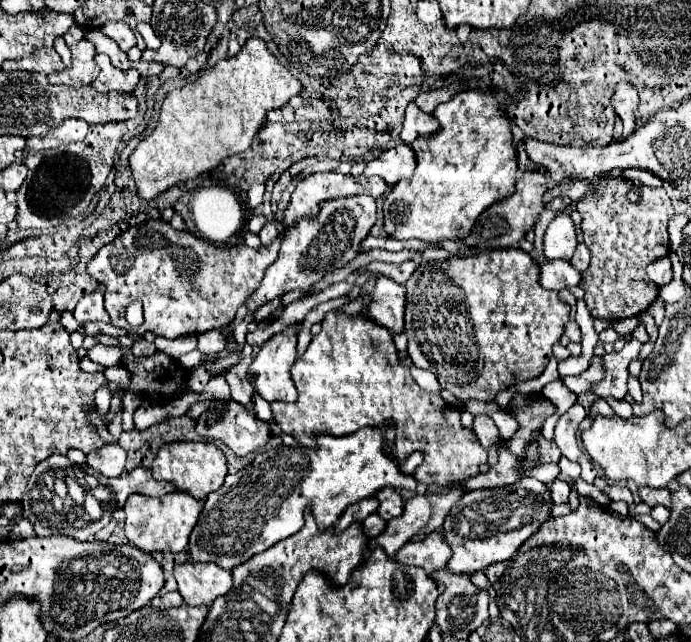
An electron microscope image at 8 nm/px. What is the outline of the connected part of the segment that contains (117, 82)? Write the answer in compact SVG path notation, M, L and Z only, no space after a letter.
M98 53L94 59L96 59L96 65L100 67L100 73L92 85L98 91L118 91L118 93L132 93L134 91L138 79L140 79L138 71L132 71L132 69L120 71L102 53Z

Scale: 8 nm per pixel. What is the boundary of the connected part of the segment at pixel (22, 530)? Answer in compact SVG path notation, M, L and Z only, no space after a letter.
M20 519L20 521L14 525L14 529L12 529L12 533L10 533L10 539L28 539L28 537L36 537L34 525L32 525L28 519Z

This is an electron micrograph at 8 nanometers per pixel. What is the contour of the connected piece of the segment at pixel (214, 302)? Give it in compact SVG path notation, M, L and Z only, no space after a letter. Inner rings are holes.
M150 219L142 225L130 227L124 231L124 235L116 237L110 245L104 245L96 257L88 265L88 273L98 279L104 287L104 305L106 311L112 317L112 325L118 325L130 333L144 335L146 331L152 331L156 335L164 337L180 337L180 335L198 335L206 333L210 329L226 327L232 323L238 307L256 291L260 285L264 271L272 261L278 257L282 235L276 237L276 241L270 247L260 247L260 249L250 249L250 247L216 247L204 239L194 237L188 231L176 231L170 227L170 223L162 219ZM132 301L142 301L144 307L144 323L140 327L132 327L124 311Z

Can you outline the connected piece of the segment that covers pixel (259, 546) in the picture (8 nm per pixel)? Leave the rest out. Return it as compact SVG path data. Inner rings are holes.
M388 421L386 427L384 425L364 427L356 433L344 435L344 437L318 435L316 437L318 447L304 447L304 445L296 443L296 445L268 447L268 449L256 453L254 461L246 469L242 469L234 475L226 475L224 485L206 497L200 519L190 535L188 549L190 549L192 559L214 561L224 569L234 569L240 563L254 557L256 553L262 553L268 547L272 547L274 543L300 531L304 525L304 509L308 503L312 503L312 509L314 509L314 515L316 515L316 521L320 523L320 527L326 527L326 525L330 527L338 521L338 517L342 515L342 511L348 505L352 505L360 499L366 499L384 487L416 489L418 481L414 479L414 475L402 473L400 463L392 455L386 453L386 447L390 447L394 443L394 433L396 433L396 427L392 421Z

